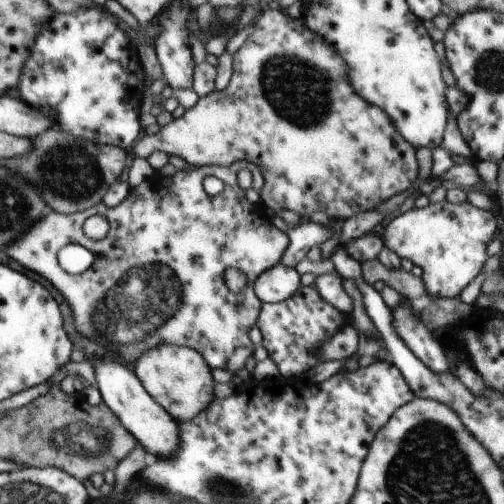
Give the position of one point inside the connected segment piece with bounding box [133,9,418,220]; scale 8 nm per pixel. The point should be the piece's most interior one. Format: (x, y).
(289, 108)

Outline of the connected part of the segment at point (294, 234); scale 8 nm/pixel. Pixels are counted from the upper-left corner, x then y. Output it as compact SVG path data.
M312 221L297 228L284 227L284 232L288 236L289 244L281 263L291 268L295 268L303 258L307 258L313 246L321 245L332 237L330 226L322 226Z

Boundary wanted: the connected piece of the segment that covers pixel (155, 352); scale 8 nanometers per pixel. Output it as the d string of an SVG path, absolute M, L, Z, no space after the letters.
M160 343L153 349L146 349L143 354L133 363L134 373L140 380L142 387L148 392L152 399L170 414L170 417L175 421L190 421L195 418L201 411L204 411L208 404L216 398L213 394L214 380L210 369L204 358L193 350L191 347L179 345L170 345Z

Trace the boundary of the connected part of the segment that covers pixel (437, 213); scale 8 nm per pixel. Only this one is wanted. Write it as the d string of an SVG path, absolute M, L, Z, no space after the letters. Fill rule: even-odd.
M470 202L430 203L426 208L416 208L396 216L384 230L383 244L395 253L401 260L408 260L412 265L418 266L424 271L421 280L424 282L428 296L431 299L457 298L462 290L470 284L482 271L489 255L486 253L487 245L493 240L498 228L498 222L490 211L480 210L472 206Z

